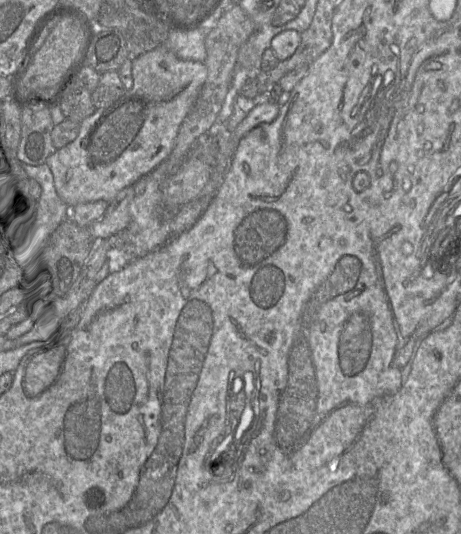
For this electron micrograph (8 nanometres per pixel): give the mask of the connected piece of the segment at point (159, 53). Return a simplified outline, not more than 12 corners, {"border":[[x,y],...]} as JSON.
{"border":[[163,44],[47,157],[67,206],[166,160],[206,81]]}

